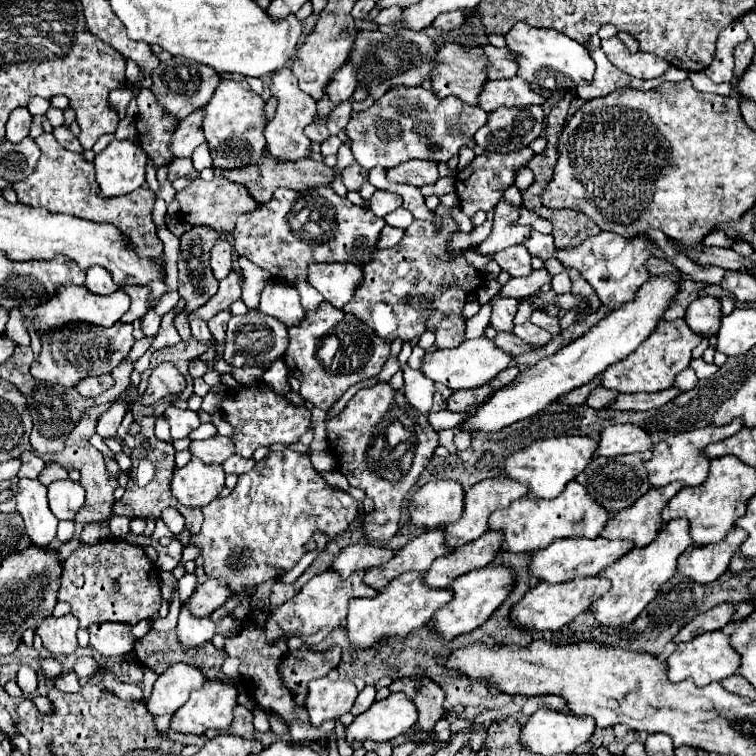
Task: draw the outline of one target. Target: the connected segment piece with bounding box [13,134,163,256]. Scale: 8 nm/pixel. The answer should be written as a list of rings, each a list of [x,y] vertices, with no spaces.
[[[41,134],[35,138],[37,146],[41,148],[41,158],[35,166],[35,172],[25,178],[23,182],[13,184],[19,202],[33,206],[33,208],[47,208],[51,214],[71,214],[77,218],[93,220],[93,222],[109,222],[123,230],[135,244],[141,256],[161,256],[163,244],[157,236],[157,228],[153,226],[151,212],[153,212],[153,190],[139,188],[125,196],[103,198],[99,196],[99,186],[95,182],[93,162],[87,162],[83,154],[75,154],[65,150],[57,144],[53,134]]]

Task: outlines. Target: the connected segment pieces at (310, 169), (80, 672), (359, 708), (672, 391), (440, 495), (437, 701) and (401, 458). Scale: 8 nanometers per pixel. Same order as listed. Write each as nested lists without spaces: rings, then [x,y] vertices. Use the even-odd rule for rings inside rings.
[[[265,152],[265,162],[261,162],[261,166],[245,166],[241,170],[229,170],[223,174],[229,180],[247,186],[249,194],[259,204],[265,204],[265,202],[269,202],[273,192],[281,186],[291,188],[295,192],[305,192],[305,190],[311,190],[315,186],[331,186],[333,178],[335,178],[335,168],[329,168],[323,160],[315,160],[315,158],[305,158],[301,162],[281,162],[281,166],[277,166],[277,162],[273,162],[273,158],[269,158],[269,154]]]
[[[81,656],[81,658],[77,658],[73,670],[75,670],[75,674],[77,674],[79,678],[83,678],[83,676],[89,676],[91,672],[95,672],[99,666],[101,666],[101,664],[99,664],[95,658],[91,658],[91,656]]]
[[[365,686],[365,688],[359,692],[359,696],[355,698],[355,704],[353,704],[353,708],[351,708],[351,714],[355,716],[355,714],[365,712],[365,710],[373,704],[373,700],[375,700],[375,688],[373,688],[373,686]]]
[[[669,388],[657,394],[621,394],[617,396],[617,402],[611,408],[615,410],[651,410],[651,408],[659,408],[671,402],[679,394],[681,394],[679,388]]]
[[[437,480],[421,486],[409,500],[411,524],[419,528],[443,528],[463,514],[463,488],[455,480]]]
[[[411,676],[411,678],[397,678],[389,686],[391,692],[403,692],[417,708],[417,722],[409,732],[423,732],[423,740],[411,740],[413,744],[431,744],[435,750],[445,748],[449,742],[441,742],[435,738],[435,724],[443,718],[443,700],[445,692],[427,676]]]
[[[375,384],[371,388],[361,388],[347,406],[331,420],[327,420],[327,440],[329,452],[337,458],[337,470],[349,480],[349,486],[361,488],[375,504],[373,512],[367,512],[363,518],[363,530],[367,542],[387,542],[397,532],[397,522],[401,514],[401,502],[409,488],[415,484],[423,468],[429,464],[439,438],[435,430],[427,424],[427,418],[413,410],[405,396],[399,390],[393,390],[389,384]]]

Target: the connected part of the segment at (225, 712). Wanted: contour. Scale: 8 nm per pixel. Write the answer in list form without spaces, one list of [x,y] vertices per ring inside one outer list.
[[[221,680],[205,682],[205,688],[191,694],[191,698],[173,714],[171,730],[181,734],[205,734],[209,728],[227,730],[233,722],[233,708],[237,704],[237,690]]]

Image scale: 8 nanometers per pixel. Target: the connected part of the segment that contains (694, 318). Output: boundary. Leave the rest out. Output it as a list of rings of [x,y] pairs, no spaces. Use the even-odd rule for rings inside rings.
[[[713,296],[693,300],[685,312],[685,322],[699,336],[715,336],[721,324],[721,302]]]

